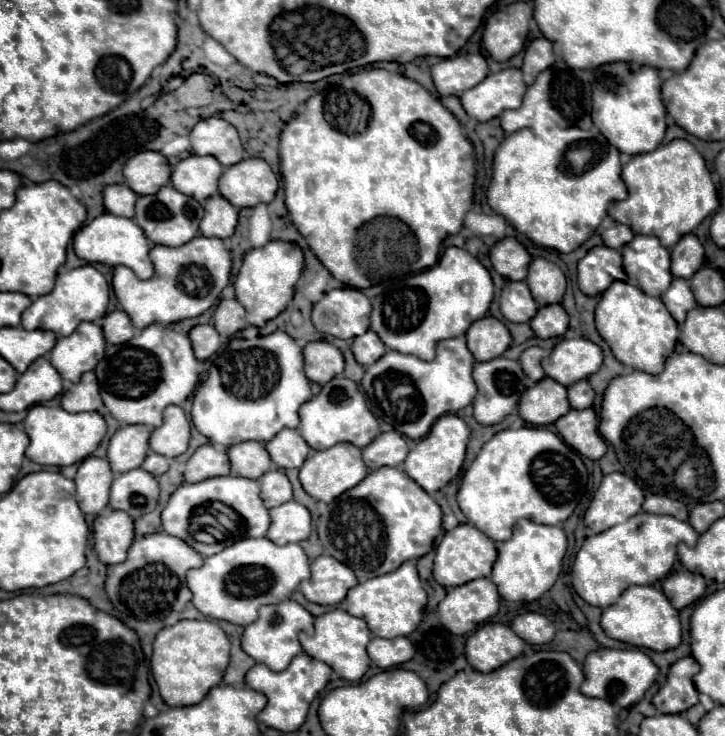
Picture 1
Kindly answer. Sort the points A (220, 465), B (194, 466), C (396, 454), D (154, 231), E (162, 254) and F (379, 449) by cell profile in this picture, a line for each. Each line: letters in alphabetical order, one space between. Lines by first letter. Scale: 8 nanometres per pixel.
A B
C F
D
E

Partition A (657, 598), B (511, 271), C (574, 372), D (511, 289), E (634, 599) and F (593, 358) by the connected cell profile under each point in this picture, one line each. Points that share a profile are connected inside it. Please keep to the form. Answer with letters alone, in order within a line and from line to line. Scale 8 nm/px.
A E
B
C F
D

